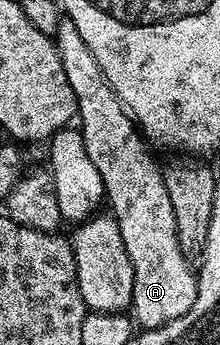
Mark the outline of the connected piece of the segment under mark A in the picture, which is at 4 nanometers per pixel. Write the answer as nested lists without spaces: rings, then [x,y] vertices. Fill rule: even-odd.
[[[66,18],[60,19],[57,34],[53,38],[55,49],[61,58],[61,67],[65,70],[65,78],[69,78],[69,86],[73,86],[73,94],[77,98],[77,120],[81,125],[85,154],[93,166],[97,166],[97,174],[101,174],[105,204],[110,215],[119,221],[121,238],[125,242],[125,250],[129,250],[129,262],[133,262],[133,298],[130,311],[133,320],[140,329],[160,328],[173,318],[181,318],[193,306],[197,298],[196,269],[192,261],[181,254],[181,246],[177,242],[177,221],[173,219],[173,202],[169,202],[169,190],[165,190],[163,168],[147,153],[148,145],[141,135],[130,112],[124,108],[119,95],[109,86],[101,66],[97,66],[97,58],[93,58],[93,50],[85,46],[85,38],[81,38],[77,26]]]

